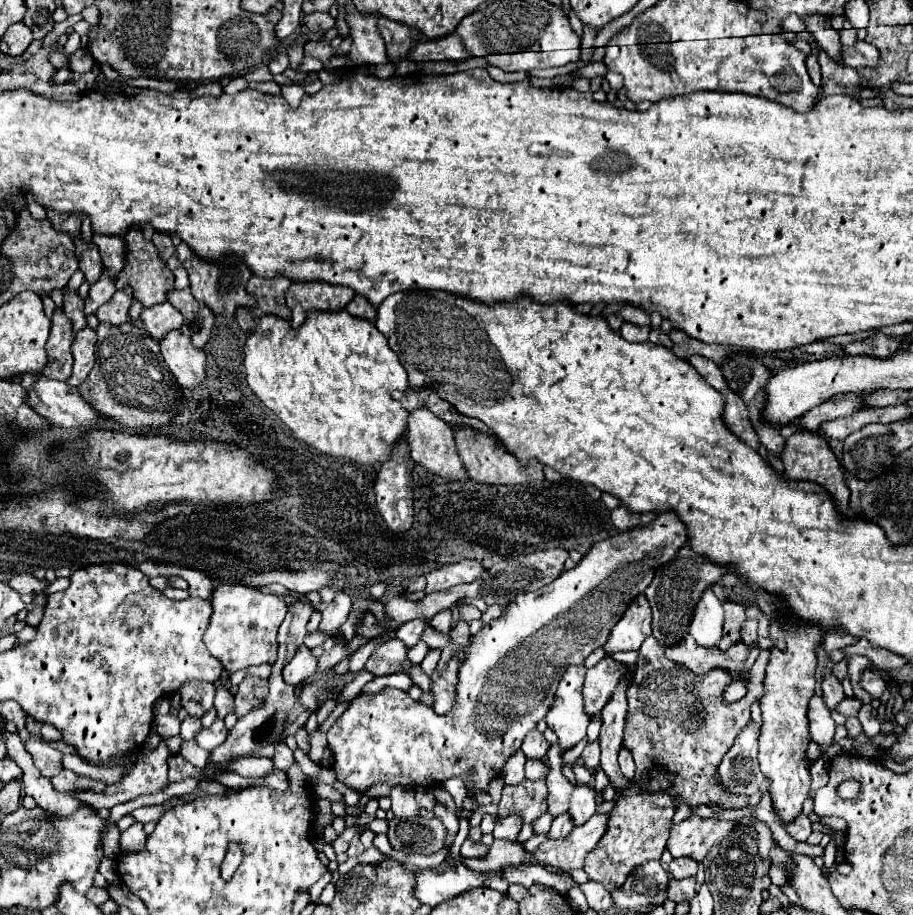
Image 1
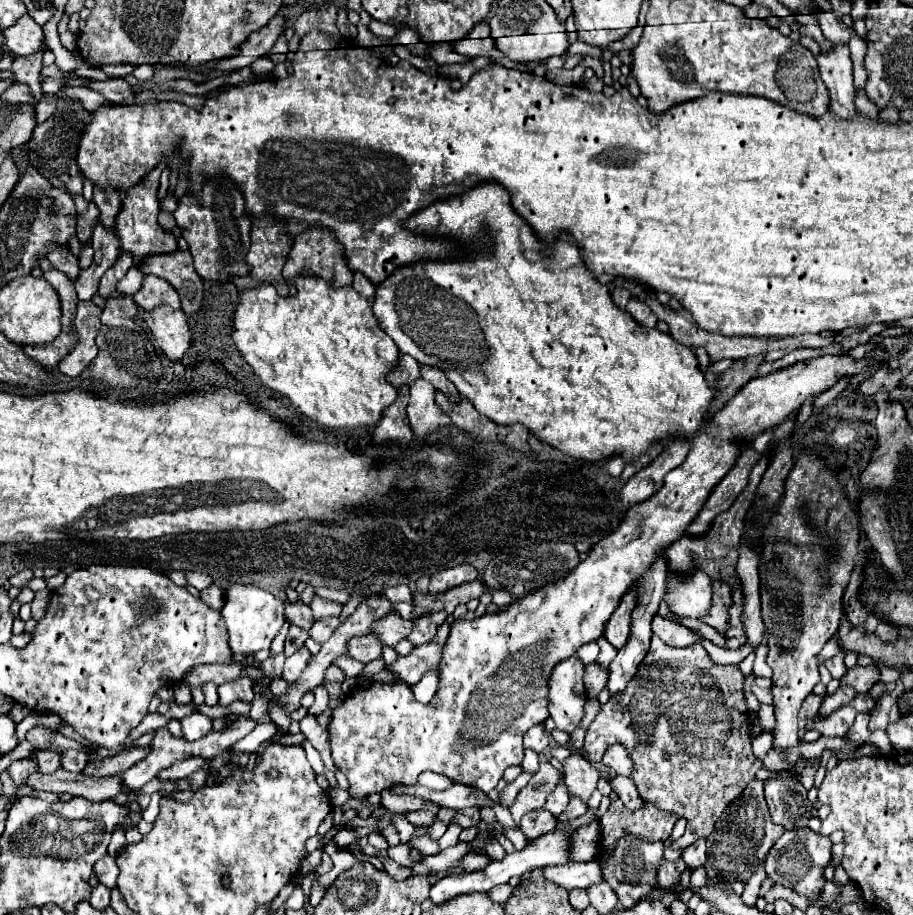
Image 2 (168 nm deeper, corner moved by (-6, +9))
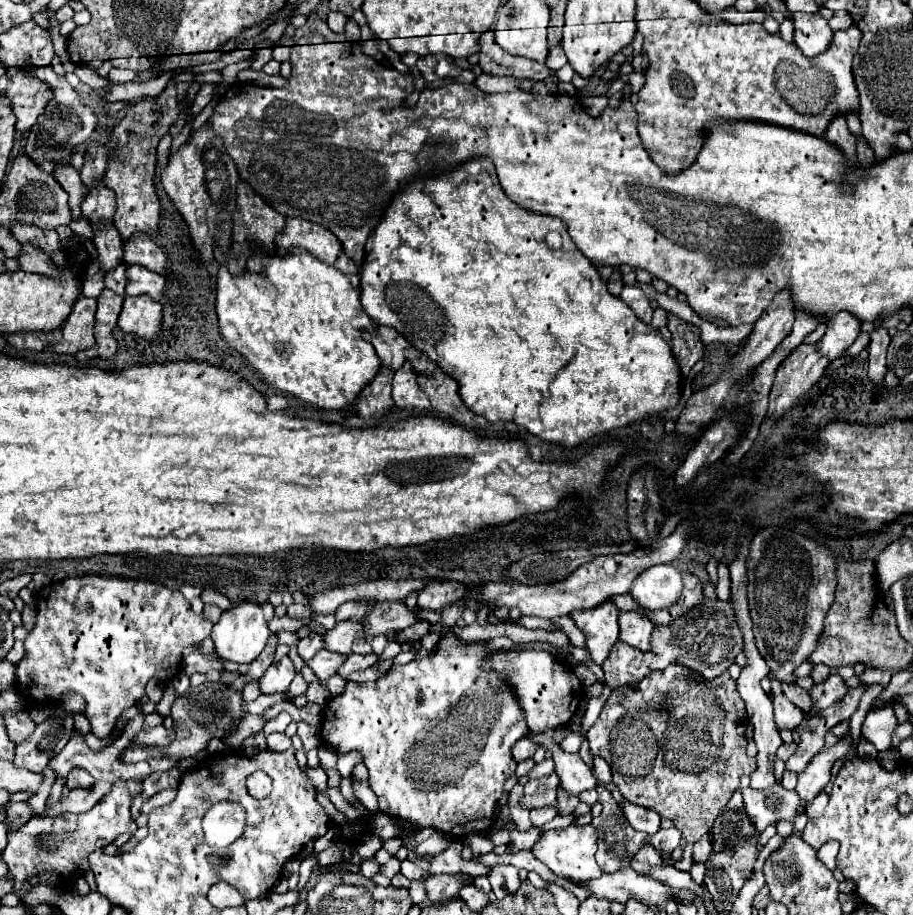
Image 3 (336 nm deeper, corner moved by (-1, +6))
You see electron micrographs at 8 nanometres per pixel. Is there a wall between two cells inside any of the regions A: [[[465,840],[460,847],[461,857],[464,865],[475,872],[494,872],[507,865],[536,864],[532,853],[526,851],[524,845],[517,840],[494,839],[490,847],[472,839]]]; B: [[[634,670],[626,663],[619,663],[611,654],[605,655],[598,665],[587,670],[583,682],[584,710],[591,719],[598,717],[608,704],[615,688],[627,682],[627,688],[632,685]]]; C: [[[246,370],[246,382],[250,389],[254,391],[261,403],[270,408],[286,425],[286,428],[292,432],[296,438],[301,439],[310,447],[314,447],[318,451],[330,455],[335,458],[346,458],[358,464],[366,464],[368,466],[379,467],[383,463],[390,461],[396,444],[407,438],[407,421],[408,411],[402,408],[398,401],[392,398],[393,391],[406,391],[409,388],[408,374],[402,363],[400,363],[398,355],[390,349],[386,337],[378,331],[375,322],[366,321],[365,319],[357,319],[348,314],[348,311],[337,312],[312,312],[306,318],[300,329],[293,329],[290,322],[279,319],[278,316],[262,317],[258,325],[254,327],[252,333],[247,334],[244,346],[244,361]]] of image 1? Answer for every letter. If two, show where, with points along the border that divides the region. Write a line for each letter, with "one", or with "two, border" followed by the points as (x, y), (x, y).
A: two, border (489, 847), (483, 857), (463, 858)
B: one
C: one

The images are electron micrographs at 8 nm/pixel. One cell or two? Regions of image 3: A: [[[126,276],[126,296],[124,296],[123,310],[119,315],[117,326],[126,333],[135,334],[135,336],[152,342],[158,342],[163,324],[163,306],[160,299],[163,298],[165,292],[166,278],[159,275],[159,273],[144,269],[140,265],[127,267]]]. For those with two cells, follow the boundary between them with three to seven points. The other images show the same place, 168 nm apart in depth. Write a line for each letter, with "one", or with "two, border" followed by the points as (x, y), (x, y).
A: two, border (126, 296), (146, 294), (159, 302)

